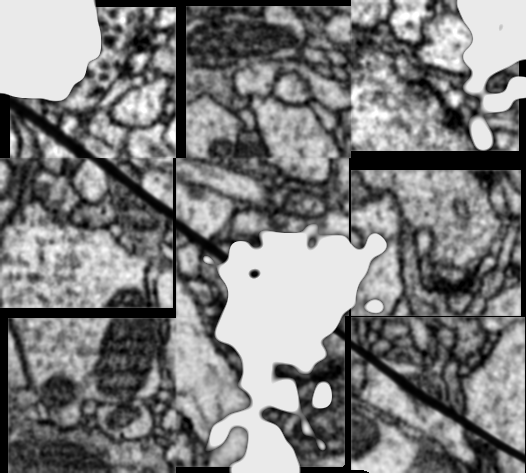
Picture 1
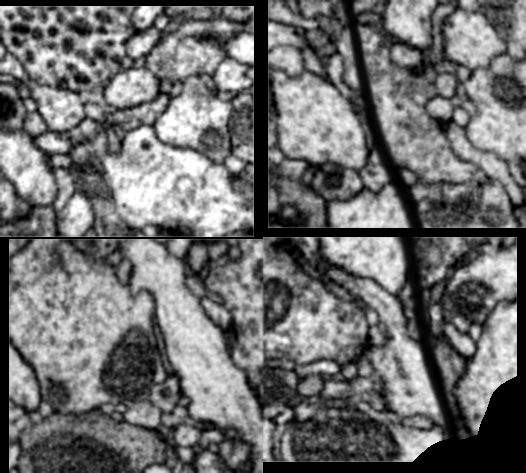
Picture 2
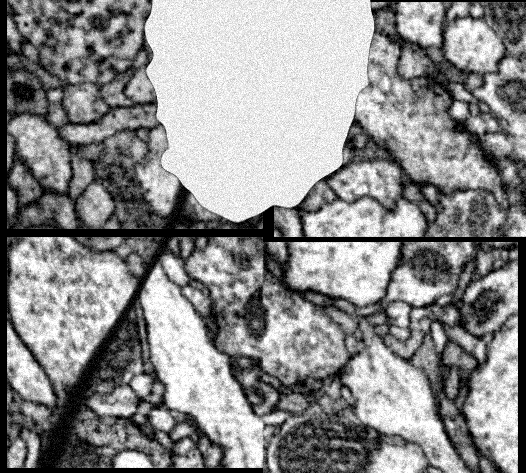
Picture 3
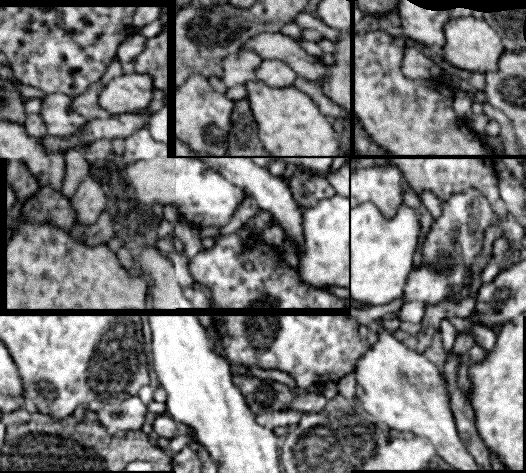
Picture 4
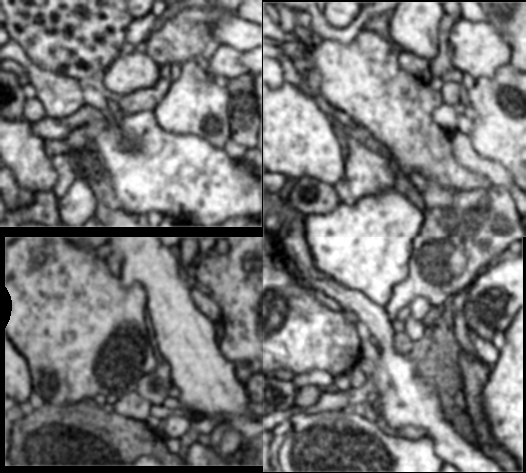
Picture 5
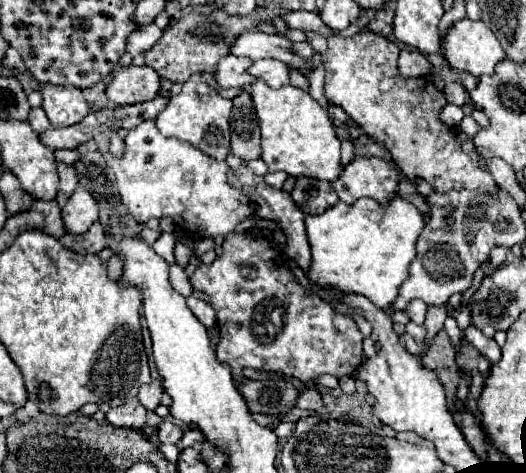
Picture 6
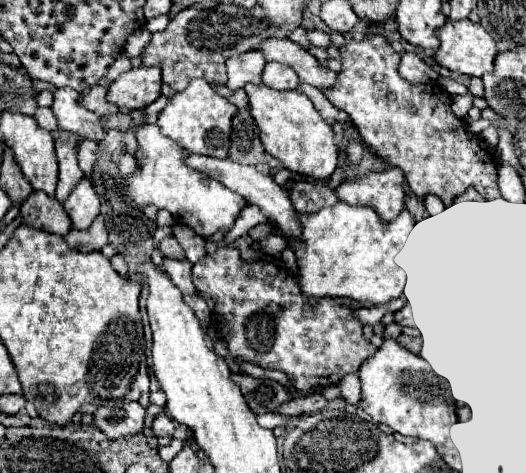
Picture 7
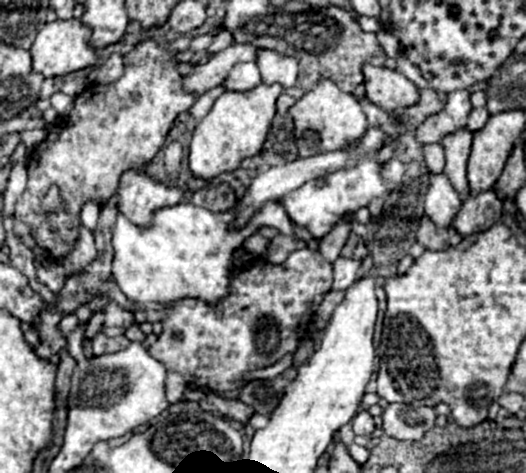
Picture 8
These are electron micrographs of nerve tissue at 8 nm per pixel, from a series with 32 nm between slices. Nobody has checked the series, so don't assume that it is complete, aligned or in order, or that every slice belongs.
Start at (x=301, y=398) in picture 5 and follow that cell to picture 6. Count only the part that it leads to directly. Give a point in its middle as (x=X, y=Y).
(x=311, y=400)

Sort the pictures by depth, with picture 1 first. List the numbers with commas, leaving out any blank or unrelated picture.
1, 8, 7, 4, 3, 6, 2, 5

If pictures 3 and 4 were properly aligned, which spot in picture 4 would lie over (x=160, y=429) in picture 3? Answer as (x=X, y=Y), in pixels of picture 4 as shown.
(x=165, y=438)

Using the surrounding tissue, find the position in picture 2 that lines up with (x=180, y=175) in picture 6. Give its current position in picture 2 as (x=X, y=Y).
(x=177, y=179)

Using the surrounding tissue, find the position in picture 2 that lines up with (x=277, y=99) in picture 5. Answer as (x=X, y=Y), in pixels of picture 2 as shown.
(x=296, y=86)

